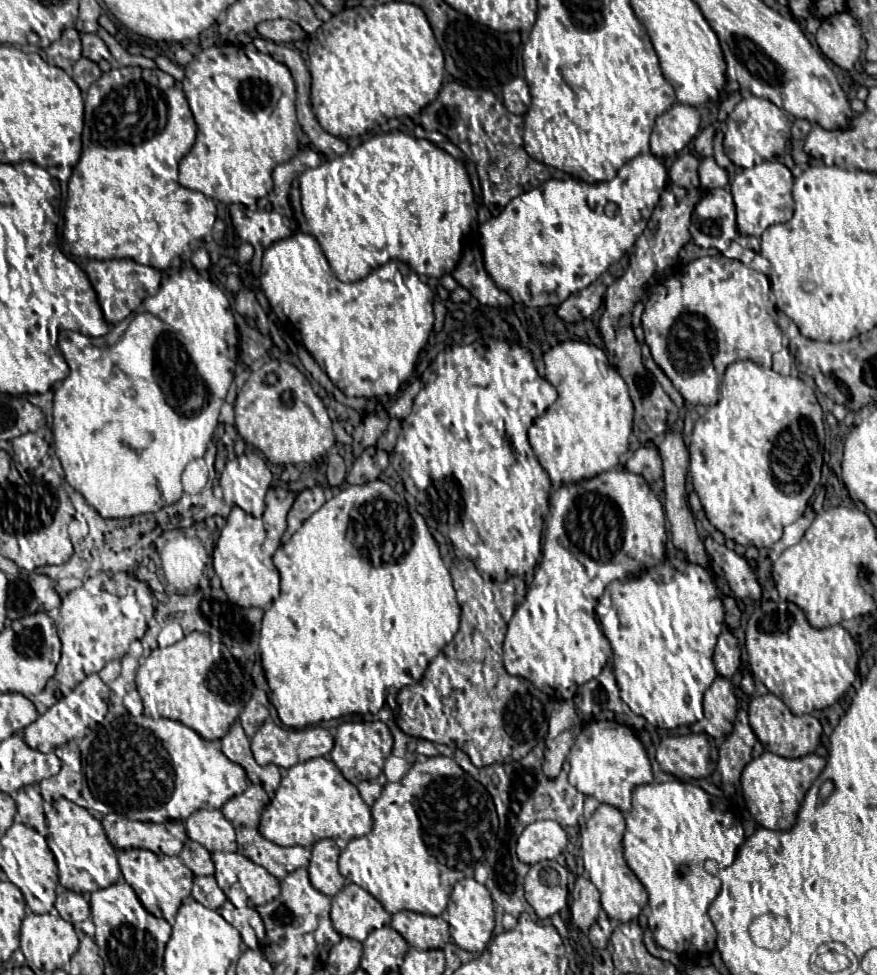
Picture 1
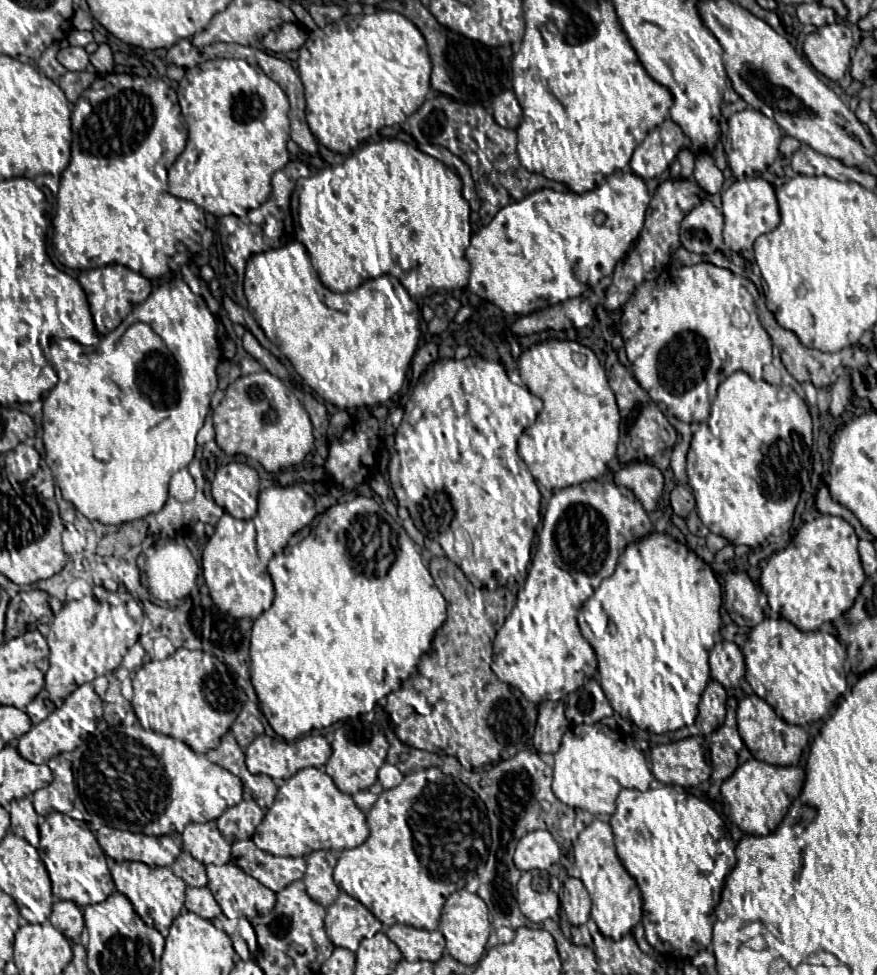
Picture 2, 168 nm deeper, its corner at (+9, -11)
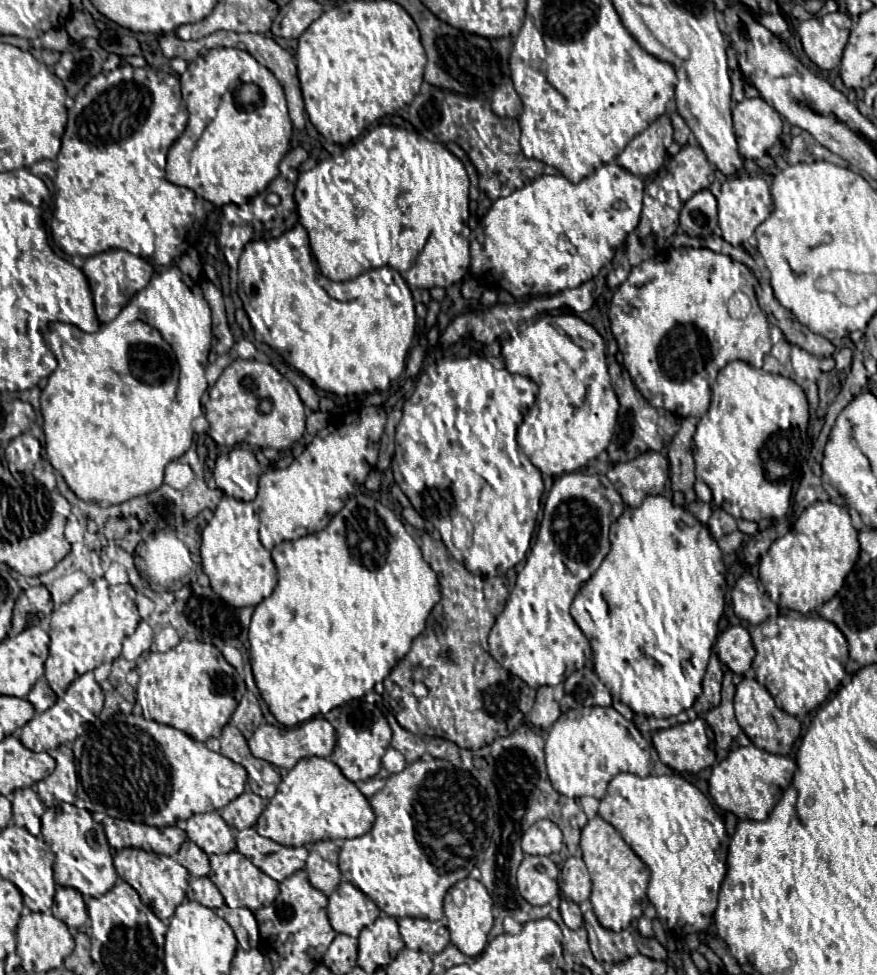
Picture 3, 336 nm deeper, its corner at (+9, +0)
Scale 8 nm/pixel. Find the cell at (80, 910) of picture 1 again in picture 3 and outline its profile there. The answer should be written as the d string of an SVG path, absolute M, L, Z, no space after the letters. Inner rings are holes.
M59 885L57 893L55 893L53 915L73 929L81 927L87 921L87 909L85 909L81 893L73 887L61 887Z

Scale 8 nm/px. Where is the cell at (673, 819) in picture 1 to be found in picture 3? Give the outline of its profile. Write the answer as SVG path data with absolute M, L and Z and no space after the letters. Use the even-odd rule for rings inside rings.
M657 762L649 777L637 777L633 773L615 775L609 781L605 797L599 801L597 813L621 833L625 843L651 869L647 897L655 905L657 917L665 921L669 931L681 937L705 931L717 909L717 895L727 871L725 861L729 849L729 835L711 801L680 774Z

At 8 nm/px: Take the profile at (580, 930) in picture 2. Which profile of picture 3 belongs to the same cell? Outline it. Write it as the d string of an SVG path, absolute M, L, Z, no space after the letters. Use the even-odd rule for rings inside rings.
M561 899L559 911L561 911L561 917L563 917L565 925L571 927L571 929L577 929L577 927L581 925L581 921L577 919L577 911L575 911L575 909L579 909L579 905L575 905L575 903L569 901L569 899Z

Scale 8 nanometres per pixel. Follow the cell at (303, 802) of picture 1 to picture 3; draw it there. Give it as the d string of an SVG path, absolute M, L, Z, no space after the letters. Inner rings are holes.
M323 757L301 759L281 781L275 797L259 815L255 831L279 845L303 847L323 839L349 839L365 835L375 821L373 809L353 781Z

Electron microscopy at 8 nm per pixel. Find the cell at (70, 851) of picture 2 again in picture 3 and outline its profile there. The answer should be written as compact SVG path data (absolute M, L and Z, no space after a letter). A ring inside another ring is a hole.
M69 803L49 807L41 817L41 835L54 856L54 879L59 885L75 887L89 897L101 897L115 885L117 873L103 825L93 821L87 809L77 809Z

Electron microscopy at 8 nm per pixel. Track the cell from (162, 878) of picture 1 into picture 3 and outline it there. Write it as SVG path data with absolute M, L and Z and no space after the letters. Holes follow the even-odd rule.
M121 849L113 857L113 863L115 863L117 875L139 893L141 901L149 905L161 921L167 921L175 913L175 907L185 899L189 871L183 865L179 865L175 859L167 855L147 853L143 849Z

